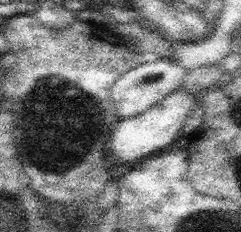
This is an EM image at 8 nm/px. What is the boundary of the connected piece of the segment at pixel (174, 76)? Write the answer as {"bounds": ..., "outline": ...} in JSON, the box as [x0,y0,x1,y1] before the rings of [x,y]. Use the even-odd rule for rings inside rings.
{"bounds":[110,58,188,120],"outline":[[[156,58],[156,60],[146,60],[144,64],[128,70],[122,78],[118,78],[114,84],[112,84],[112,90],[110,90],[110,96],[112,96],[112,102],[116,106],[116,112],[118,116],[124,120],[124,118],[130,118],[130,116],[136,116],[136,114],[142,114],[144,110],[148,110],[152,104],[160,102],[162,98],[166,98],[168,94],[172,94],[174,90],[182,88],[182,82],[186,78],[188,70],[178,64],[178,62],[172,62],[170,58]]]}

